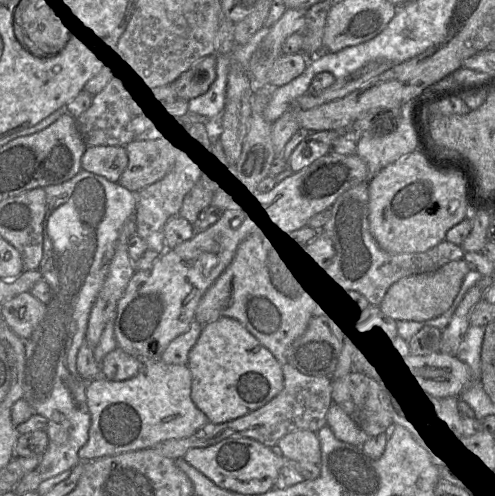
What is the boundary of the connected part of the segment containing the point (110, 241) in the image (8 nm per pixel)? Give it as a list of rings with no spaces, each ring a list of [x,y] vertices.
[[[84,170],[62,184],[43,189],[46,194],[46,221],[43,257],[38,270],[41,272],[42,280],[49,285],[52,297],[46,304],[44,318],[31,336],[24,340],[25,371],[22,399],[33,408],[35,414],[48,420],[44,430],[48,436],[48,445],[36,469],[40,479],[47,475],[48,480],[70,471],[79,464],[79,450],[88,440],[91,416],[85,392],[87,381],[77,373],[77,355],[85,341],[90,313],[108,275],[121,230],[135,212],[136,194],[118,182],[110,182],[102,176]]]

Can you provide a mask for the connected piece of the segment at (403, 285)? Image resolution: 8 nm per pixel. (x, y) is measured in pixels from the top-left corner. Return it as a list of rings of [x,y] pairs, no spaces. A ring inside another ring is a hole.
[[[460,259],[451,261],[433,272],[402,278],[390,286],[380,306],[396,321],[418,322],[439,317],[451,307],[469,272],[468,264]]]

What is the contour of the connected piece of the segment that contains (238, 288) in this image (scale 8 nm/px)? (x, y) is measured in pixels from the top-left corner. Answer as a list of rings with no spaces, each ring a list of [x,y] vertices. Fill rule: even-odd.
[[[287,238],[271,241],[246,241],[238,246],[234,258],[228,268],[202,296],[195,311],[194,321],[204,326],[220,318],[230,318],[236,320],[242,324],[265,348],[267,348],[281,364],[284,364],[287,349],[296,339],[301,337],[306,332],[308,325],[314,318],[316,305],[316,266],[312,260],[299,257],[292,249],[291,242]]]

